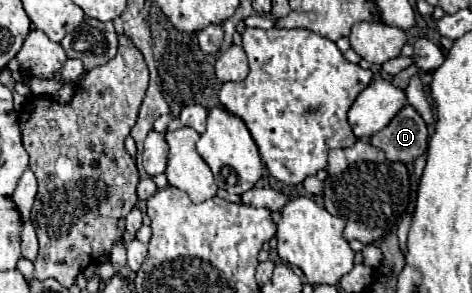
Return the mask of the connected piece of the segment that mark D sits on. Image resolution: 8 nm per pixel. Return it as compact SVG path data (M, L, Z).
M403 106L397 116L371 136L371 144L381 148L387 160L411 166L427 150L427 124L413 106Z

